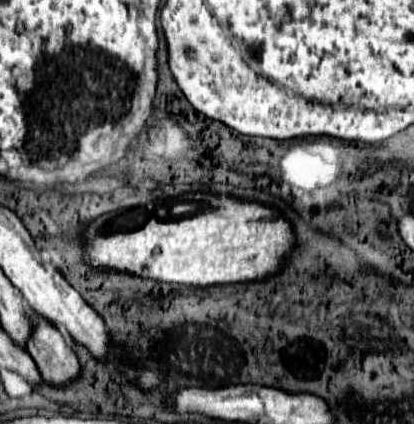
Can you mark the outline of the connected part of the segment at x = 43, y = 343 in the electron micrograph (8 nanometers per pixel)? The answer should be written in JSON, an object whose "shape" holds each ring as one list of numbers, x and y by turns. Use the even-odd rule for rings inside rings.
{"shape":[[29,310,29,320,33,324,33,330,27,340,27,352,35,360,43,380,51,384,65,384,71,378,77,378,77,356,67,346,61,332,35,310]]}

